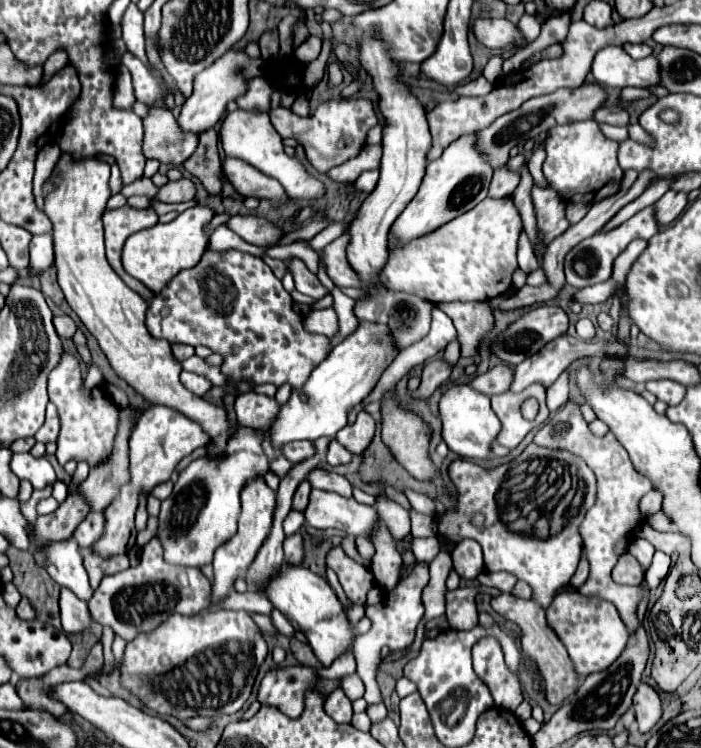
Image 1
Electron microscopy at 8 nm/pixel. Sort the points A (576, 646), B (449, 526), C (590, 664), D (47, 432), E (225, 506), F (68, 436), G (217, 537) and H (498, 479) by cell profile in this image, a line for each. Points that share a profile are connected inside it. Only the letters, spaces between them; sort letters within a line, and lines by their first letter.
A C
B H
D
E G
F

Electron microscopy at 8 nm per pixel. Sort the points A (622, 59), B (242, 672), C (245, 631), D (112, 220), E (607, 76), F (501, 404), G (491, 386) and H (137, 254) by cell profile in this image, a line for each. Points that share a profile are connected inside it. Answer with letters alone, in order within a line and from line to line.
A E
B C
D
F
G
H

